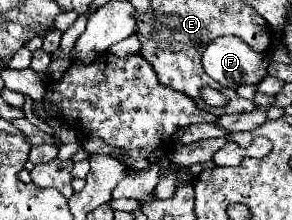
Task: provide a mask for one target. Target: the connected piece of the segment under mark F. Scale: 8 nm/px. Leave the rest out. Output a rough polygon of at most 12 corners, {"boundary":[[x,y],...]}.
{"boundary":[[238,36],[202,54],[204,72],[224,88],[258,84],[270,58]]}

